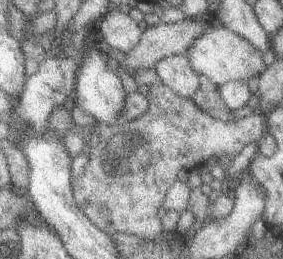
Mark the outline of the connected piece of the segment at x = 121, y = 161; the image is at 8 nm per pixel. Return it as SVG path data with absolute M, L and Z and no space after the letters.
M160 81L150 88L146 97L148 110L140 118L133 121L122 120L115 125L96 124L93 130L99 135L99 145L88 150L89 162L83 174L71 183L77 207L94 226L109 236L126 233L153 241L159 234L163 234L158 210L167 190L178 180L178 173L182 169L188 172L211 156L218 160L222 156L230 156L233 160L246 145L259 141L266 132L266 115L258 110L247 117L223 121L204 113L191 100L172 93Z

